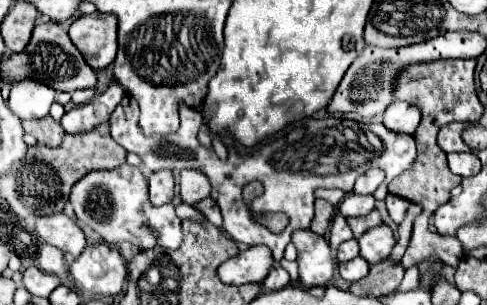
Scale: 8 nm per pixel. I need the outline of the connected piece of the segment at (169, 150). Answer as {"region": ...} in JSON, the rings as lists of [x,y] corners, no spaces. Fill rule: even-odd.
{"region":[[[124,93],[124,99],[118,103],[116,111],[110,117],[112,137],[118,145],[122,145],[128,153],[136,153],[142,157],[144,167],[148,171],[172,169],[182,171],[196,167],[206,173],[212,185],[212,199],[218,203],[224,217],[224,231],[230,239],[246,243],[246,245],[266,245],[272,251],[274,263],[280,263],[286,245],[290,243],[290,235],[296,229],[308,229],[314,217],[314,189],[332,187],[342,189],[344,193],[352,193],[356,177],[370,167],[380,167],[386,173],[386,181],[376,193],[376,199],[384,199],[388,195],[388,183],[406,171],[416,159],[416,143],[412,135],[396,135],[388,131],[382,123],[356,123],[352,119],[326,117],[326,119],[304,119],[290,133],[270,141],[262,149],[254,151],[254,155],[238,155],[230,151],[226,161],[220,161],[214,151],[208,151],[200,145],[196,133],[202,123],[198,111],[180,105],[180,129],[174,135],[152,135],[144,137],[138,129],[138,113],[140,107],[136,99]],[[250,181],[260,181],[264,185],[264,193],[256,197],[250,207],[242,197],[242,189]],[[264,213],[286,213],[288,225],[284,231],[274,233],[260,221],[256,215]]]}

